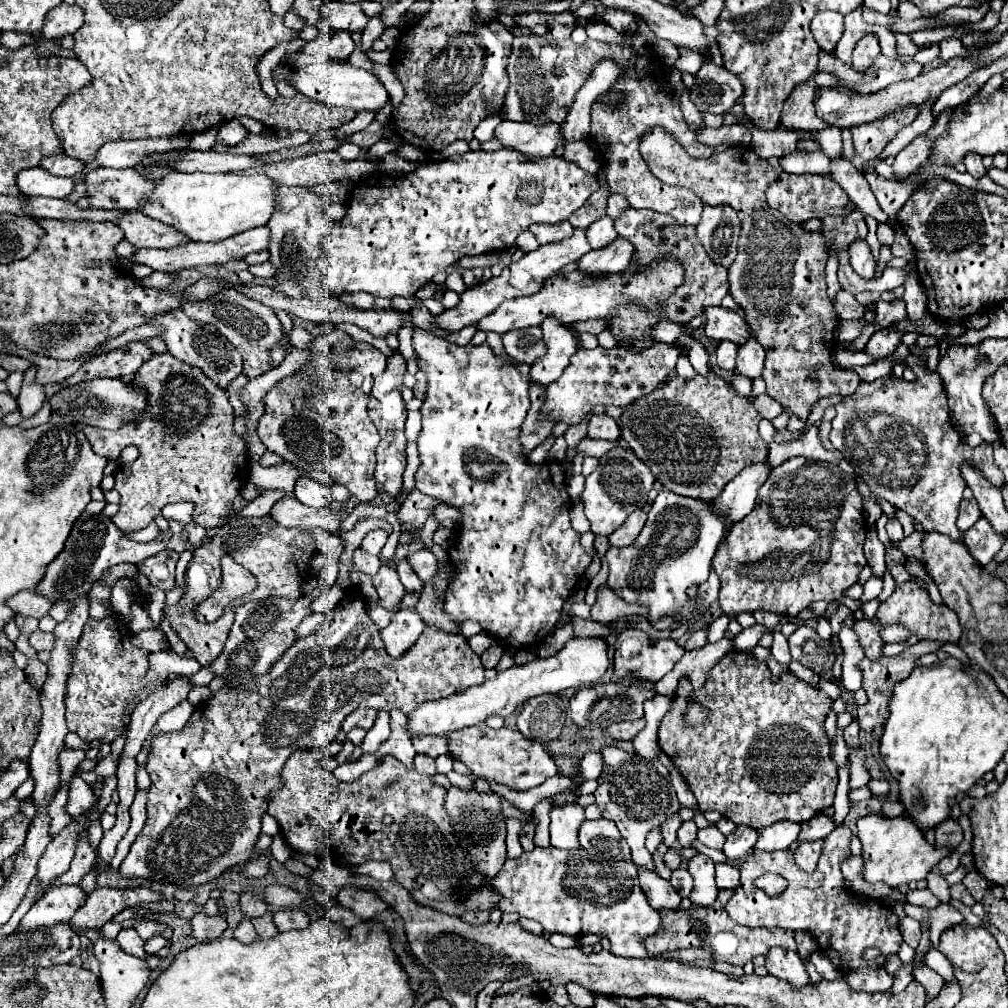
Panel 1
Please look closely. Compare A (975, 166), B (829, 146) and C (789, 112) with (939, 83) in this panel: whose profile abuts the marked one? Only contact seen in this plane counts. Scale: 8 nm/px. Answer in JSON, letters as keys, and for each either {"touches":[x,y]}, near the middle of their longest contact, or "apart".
{"A":"apart","B":{"touches":[834,125]},"C":{"touches":[816,114]}}

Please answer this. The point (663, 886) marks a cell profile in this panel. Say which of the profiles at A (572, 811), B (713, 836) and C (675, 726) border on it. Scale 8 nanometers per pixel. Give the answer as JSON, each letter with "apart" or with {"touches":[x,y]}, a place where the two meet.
{"A":"apart","B":"apart","C":"apart"}

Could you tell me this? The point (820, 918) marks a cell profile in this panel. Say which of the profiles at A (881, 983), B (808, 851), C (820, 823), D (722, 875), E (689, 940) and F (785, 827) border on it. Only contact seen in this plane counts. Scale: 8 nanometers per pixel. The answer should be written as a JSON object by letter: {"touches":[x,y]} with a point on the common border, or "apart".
{"A":{"touches":[863,967]},"B":{"touches":[816,862]},"C":{"touches":[831,831]},"D":{"touches":[739,877]},"E":{"touches":[748,926]},"F":{"touches":[770,850]}}

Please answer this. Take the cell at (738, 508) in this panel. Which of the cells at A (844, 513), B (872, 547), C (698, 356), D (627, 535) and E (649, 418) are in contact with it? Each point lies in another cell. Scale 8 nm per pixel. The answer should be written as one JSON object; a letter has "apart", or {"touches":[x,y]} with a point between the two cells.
{"A":{"touches":[755,501]},"B":"apart","C":"apart","D":"apart","E":{"touches":[736,475]}}

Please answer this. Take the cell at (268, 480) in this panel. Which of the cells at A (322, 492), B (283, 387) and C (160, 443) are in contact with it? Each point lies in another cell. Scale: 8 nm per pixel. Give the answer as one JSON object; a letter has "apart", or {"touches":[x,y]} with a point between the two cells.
{"A":{"touches":[294,485]},"B":{"touches":[292,464]},"C":{"touches":[245,471]}}

